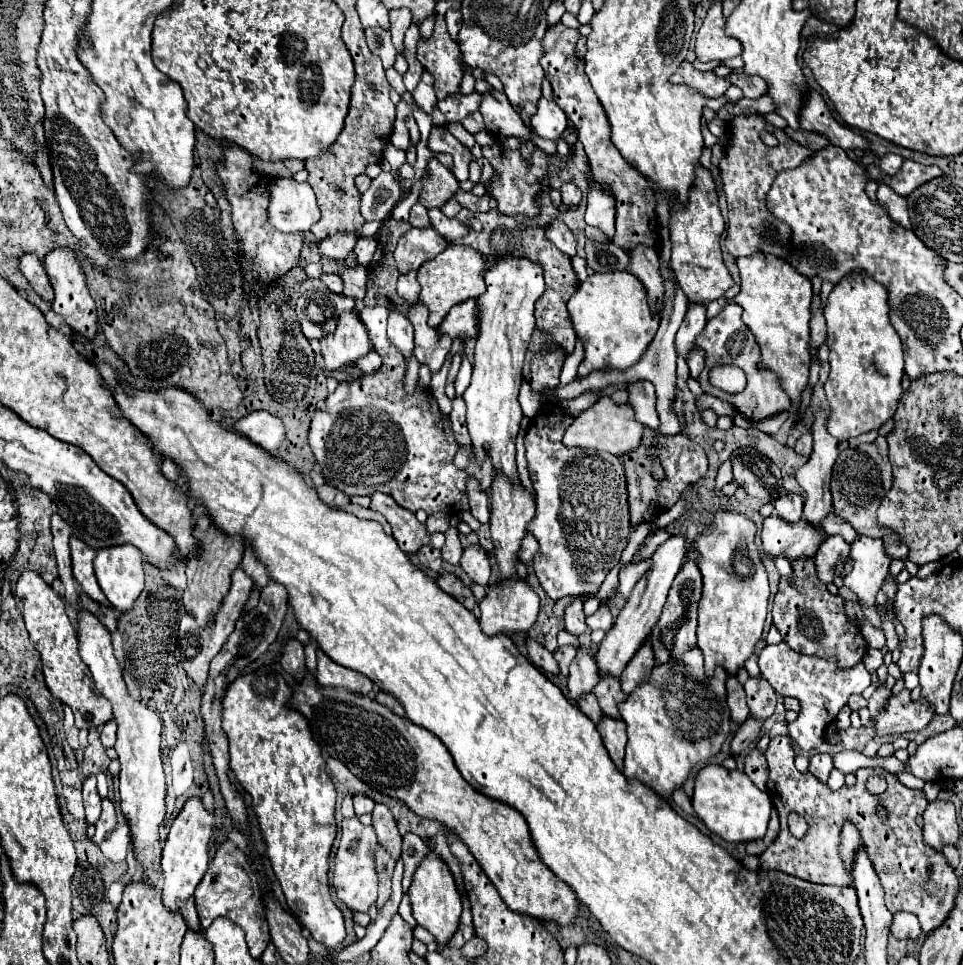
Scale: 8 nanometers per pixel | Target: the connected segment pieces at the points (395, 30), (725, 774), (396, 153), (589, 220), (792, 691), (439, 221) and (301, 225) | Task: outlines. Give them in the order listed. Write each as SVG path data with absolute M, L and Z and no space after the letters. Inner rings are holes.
M407 8L394 9L389 12L389 18L392 42L398 53L402 53L405 32L412 21L411 12Z
M708 765L696 777L692 807L702 823L730 843L748 843L762 839L768 829L772 801L766 791L760 791L742 771L726 771L722 765Z
M388 145L388 147L384 149L384 159L391 165L391 173L394 179L399 181L397 170L398 167L406 161L406 151L404 151L404 149L396 149L394 145Z
M590 183L590 193L588 193L588 209L586 209L586 225L598 227L600 231L606 233L608 239L614 237L614 199L612 195L600 185L600 183Z
M786 641L778 645L766 645L760 653L760 659L752 655L746 663L746 671L750 677L764 675L764 679L778 695L796 697L800 701L800 715L796 721L788 723L788 735L792 737L792 741L798 743L802 751L818 749L824 743L824 729L834 721L836 713L846 705L848 697L854 693L862 693L872 683L870 671L864 667L864 663L858 663L850 669L838 669L834 659L818 659L796 653L788 647Z
M428 209L428 213L430 213L432 227L434 227L442 237L446 237L448 241L454 241L454 239L466 235L466 225L460 223L460 221L456 221L456 219L446 217L440 209Z
M272 179L272 185L268 187L270 201L268 201L268 221L278 231L284 233L308 233L314 223L320 219L320 209L316 205L316 195L308 182L299 183L296 179Z

